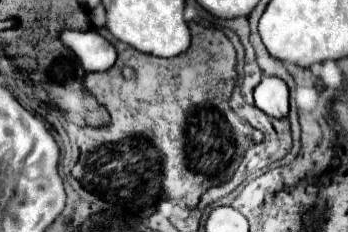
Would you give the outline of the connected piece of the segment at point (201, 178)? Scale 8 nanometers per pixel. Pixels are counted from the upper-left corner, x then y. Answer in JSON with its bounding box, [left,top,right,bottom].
[71,22,255,216]

